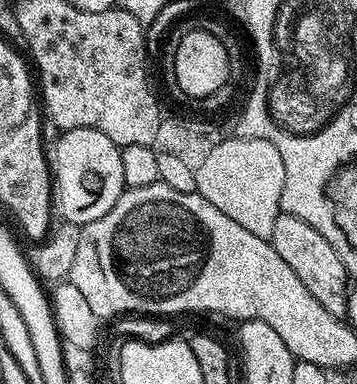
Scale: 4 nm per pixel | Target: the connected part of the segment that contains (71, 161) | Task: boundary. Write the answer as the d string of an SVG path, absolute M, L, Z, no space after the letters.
M74 128L60 135L55 149L49 152L49 167L51 169L51 199L56 213L59 212L64 221L69 224L92 224L97 218L109 214L125 191L123 175L121 174L121 149L105 134L88 128Z

